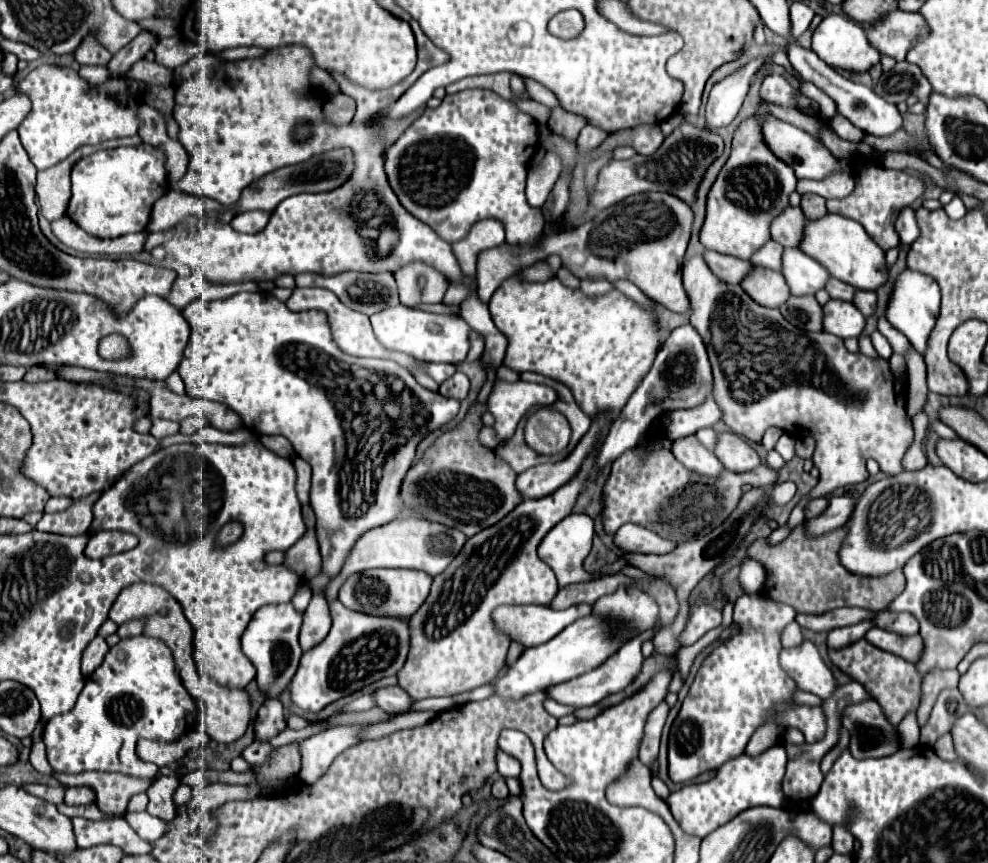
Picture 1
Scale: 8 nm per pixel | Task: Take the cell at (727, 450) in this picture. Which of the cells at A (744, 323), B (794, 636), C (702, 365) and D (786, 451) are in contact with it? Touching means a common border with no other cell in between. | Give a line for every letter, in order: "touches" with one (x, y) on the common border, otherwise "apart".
A: touches (739, 435)
B: apart
C: apart
D: apart

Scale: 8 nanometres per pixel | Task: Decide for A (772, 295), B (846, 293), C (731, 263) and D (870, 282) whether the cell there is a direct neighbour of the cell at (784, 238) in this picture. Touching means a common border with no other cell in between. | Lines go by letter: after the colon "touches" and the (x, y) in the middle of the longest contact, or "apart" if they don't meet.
A: apart
B: apart
C: apart
D: touches (803, 233)

